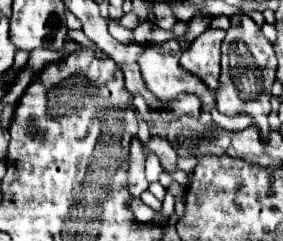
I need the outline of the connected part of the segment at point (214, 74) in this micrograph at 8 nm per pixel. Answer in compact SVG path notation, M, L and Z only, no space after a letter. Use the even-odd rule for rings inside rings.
M207 28L181 56L181 66L199 76L211 90L217 90L219 86L219 54L223 38L225 30Z

